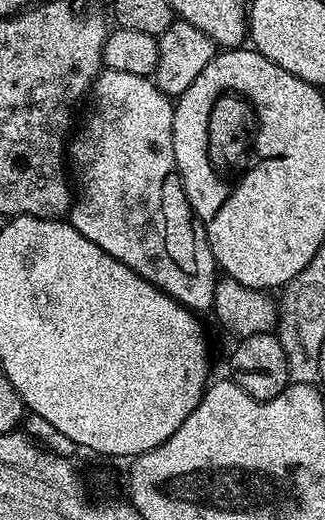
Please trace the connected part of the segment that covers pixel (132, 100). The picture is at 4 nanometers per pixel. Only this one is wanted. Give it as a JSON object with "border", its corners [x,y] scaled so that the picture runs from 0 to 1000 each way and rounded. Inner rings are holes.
{"border":[[[320,133],[295,150],[286,167],[286,188],[289,181],[292,206],[283,208],[280,221],[271,223],[268,237],[255,242],[255,252],[243,260],[234,256],[212,273],[212,304],[215,310],[218,304],[231,310],[225,350],[237,360],[237,371],[228,375],[212,406],[218,435],[237,438],[237,446],[249,446],[249,454],[262,454],[262,462],[286,462],[286,469],[298,469],[298,477],[335,485],[335,492],[348,492],[360,500],[372,500],[372,508],[409,515],[409,523],[422,523],[437,535],[458,538],[458,546],[471,546],[486,558],[508,560],[523,573],[545,575],[578,596],[591,600],[646,598],[662,585],[658,562],[668,540],[668,513],[655,485],[643,477],[637,446],[588,400],[588,388],[575,383],[575,373],[563,365],[563,346],[551,340],[551,325],[538,319],[532,262],[526,260],[532,223],[538,221],[529,190],[502,181],[462,148],[437,150],[409,138],[360,138],[335,133]]]}

